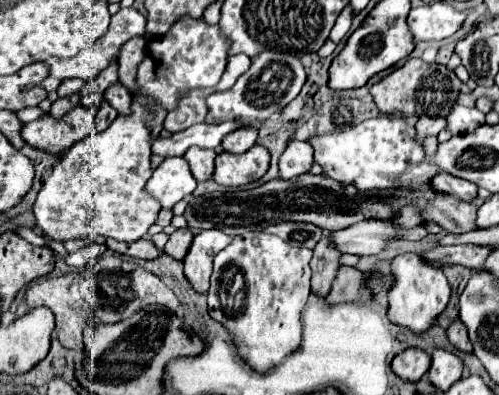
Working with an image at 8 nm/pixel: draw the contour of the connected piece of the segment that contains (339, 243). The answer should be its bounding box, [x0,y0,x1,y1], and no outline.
[329,220,427,256]

